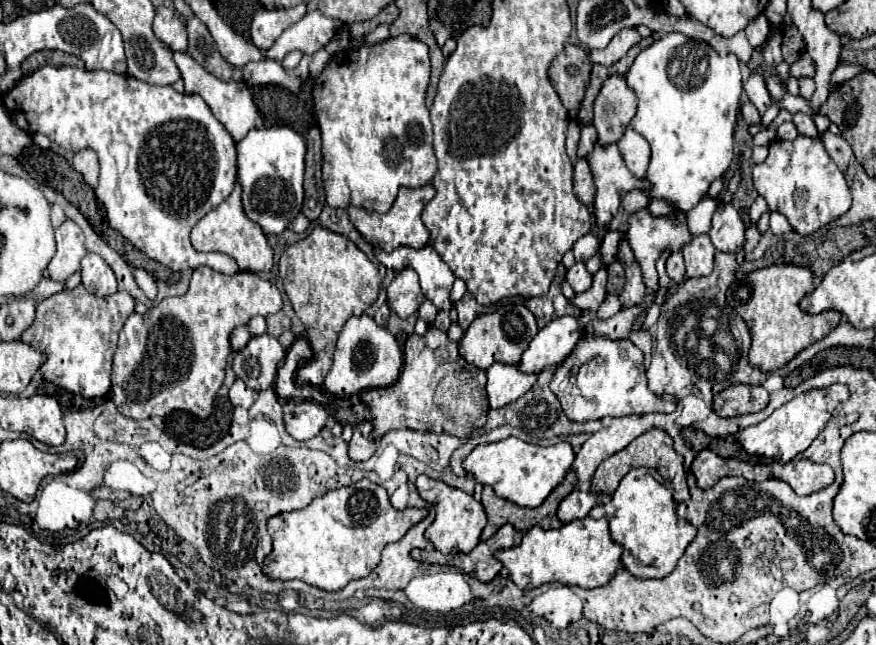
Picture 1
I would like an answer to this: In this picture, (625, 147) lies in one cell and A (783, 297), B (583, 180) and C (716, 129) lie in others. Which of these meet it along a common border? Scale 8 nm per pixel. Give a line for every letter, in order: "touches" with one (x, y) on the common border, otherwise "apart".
A: apart
B: apart
C: touches (647, 143)

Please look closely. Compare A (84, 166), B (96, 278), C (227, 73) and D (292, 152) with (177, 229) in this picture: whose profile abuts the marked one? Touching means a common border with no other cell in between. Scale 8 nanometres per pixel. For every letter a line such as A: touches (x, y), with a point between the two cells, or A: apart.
A: touches (97, 159)
B: apart
C: apart
D: touches (236, 162)

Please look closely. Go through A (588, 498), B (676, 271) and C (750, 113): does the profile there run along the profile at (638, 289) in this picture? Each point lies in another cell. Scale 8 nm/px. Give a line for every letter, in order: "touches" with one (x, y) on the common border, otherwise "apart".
A: apart
B: apart
C: apart

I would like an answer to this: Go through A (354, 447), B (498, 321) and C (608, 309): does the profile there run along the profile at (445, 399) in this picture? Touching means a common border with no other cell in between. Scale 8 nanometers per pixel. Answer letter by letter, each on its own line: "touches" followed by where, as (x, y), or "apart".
A: touches (372, 429)
B: touches (467, 361)
C: apart

